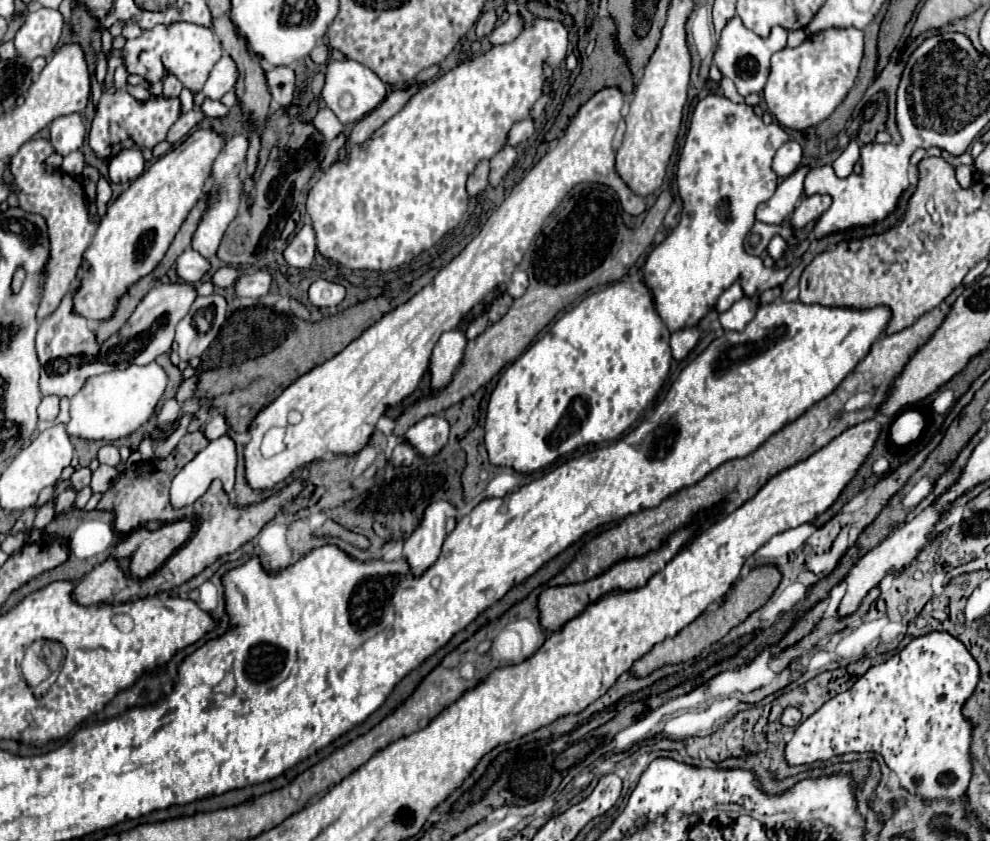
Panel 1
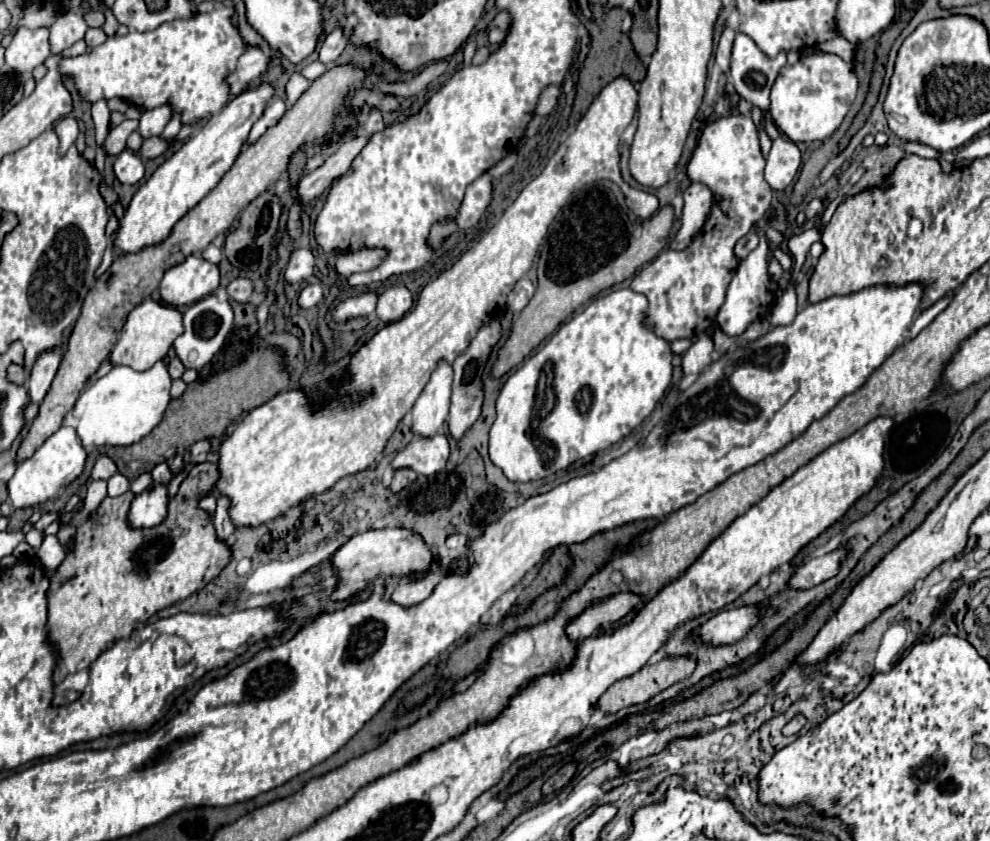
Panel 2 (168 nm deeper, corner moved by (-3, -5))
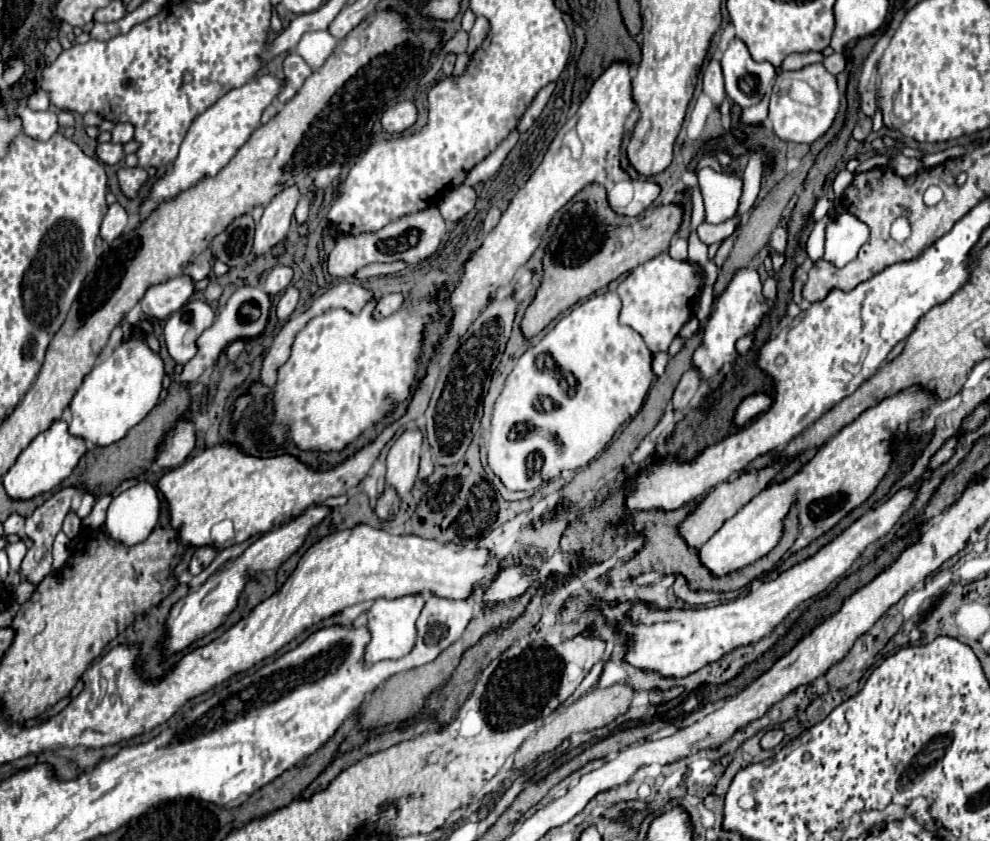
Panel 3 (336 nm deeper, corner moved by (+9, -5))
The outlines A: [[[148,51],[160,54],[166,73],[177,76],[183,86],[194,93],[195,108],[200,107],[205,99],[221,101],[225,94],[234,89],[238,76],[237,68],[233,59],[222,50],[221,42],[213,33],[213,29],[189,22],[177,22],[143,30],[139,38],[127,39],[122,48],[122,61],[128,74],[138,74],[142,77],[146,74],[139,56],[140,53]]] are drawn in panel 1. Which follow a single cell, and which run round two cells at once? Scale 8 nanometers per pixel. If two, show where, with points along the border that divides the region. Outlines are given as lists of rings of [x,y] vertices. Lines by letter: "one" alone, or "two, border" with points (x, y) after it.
A: two, border (225, 54), (212, 66), (204, 83), (194, 93)

